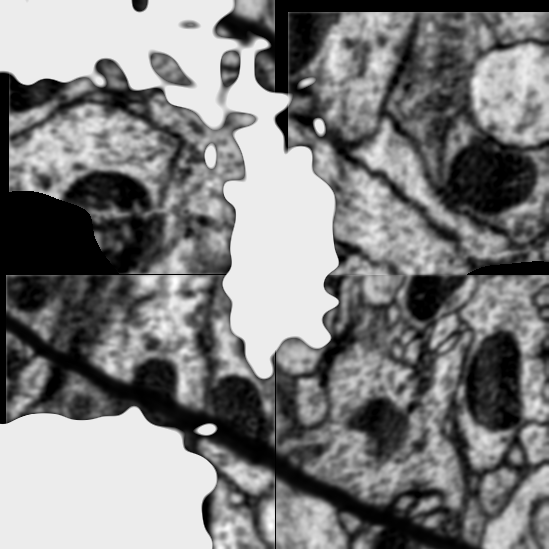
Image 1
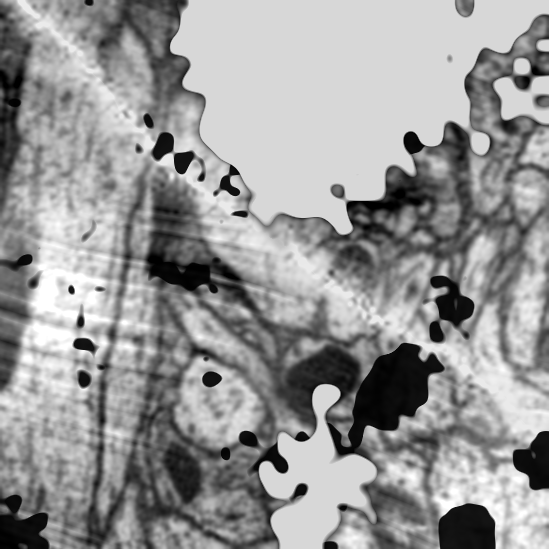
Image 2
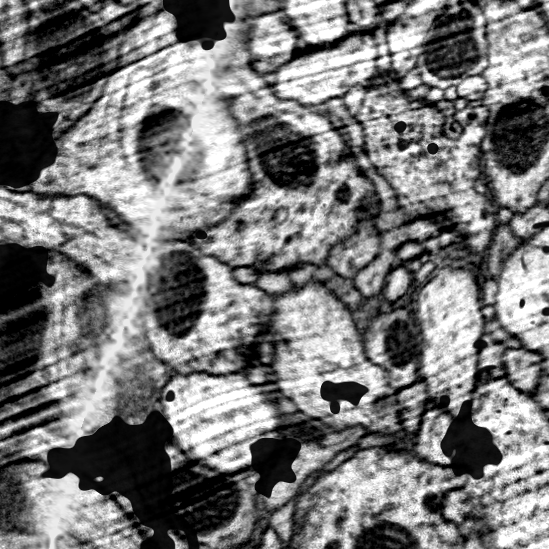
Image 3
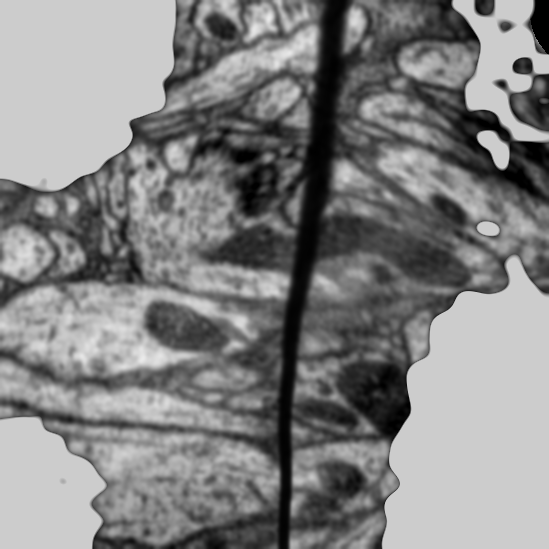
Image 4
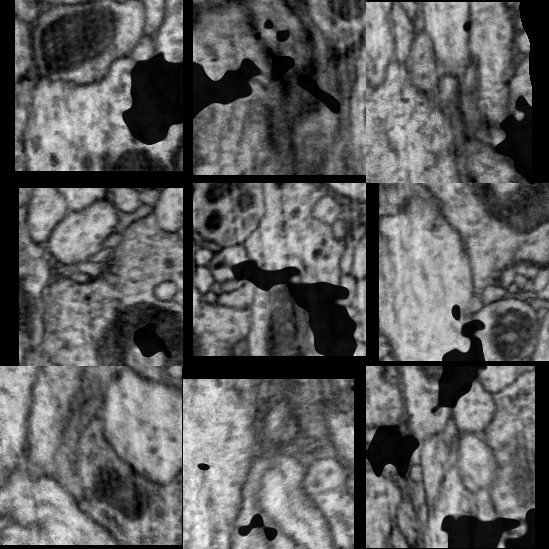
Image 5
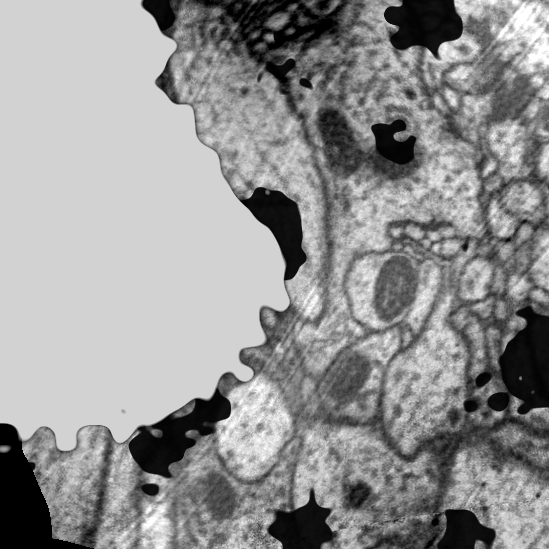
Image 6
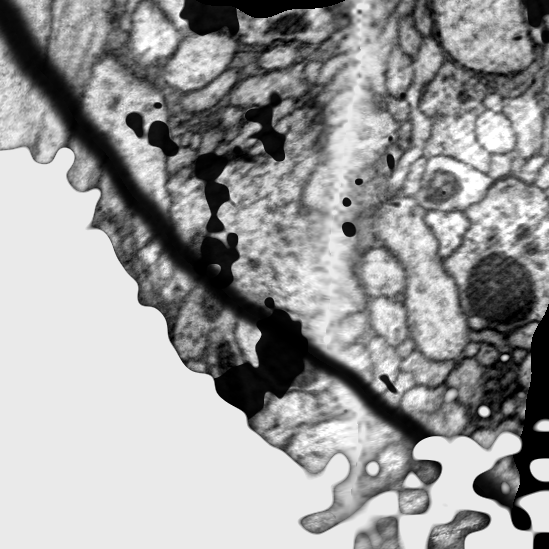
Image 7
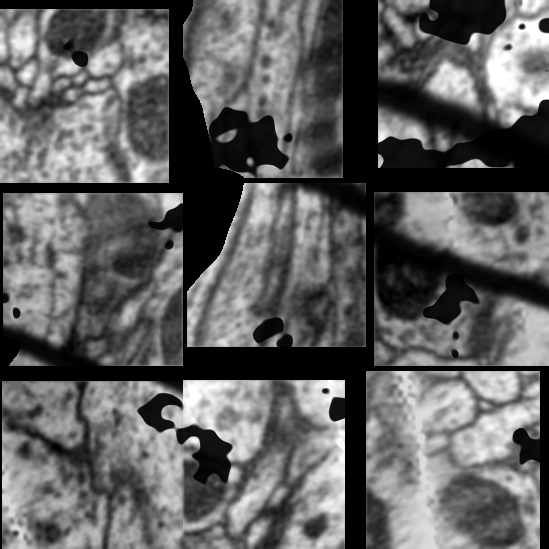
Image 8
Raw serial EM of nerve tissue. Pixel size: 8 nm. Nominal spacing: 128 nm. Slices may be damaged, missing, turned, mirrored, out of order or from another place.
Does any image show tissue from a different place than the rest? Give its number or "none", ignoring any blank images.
none

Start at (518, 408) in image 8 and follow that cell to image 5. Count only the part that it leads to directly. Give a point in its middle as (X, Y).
(80, 236)

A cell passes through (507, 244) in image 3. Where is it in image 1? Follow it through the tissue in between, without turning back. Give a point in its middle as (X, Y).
(473, 522)

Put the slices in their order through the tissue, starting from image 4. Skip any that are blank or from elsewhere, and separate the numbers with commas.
4, 7, 6, 2, 5, 1, 3, 8

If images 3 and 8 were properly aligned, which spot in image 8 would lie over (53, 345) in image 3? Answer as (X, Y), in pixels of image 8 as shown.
(261, 268)

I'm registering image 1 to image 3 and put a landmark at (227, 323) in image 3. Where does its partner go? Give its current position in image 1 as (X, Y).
(241, 544)

